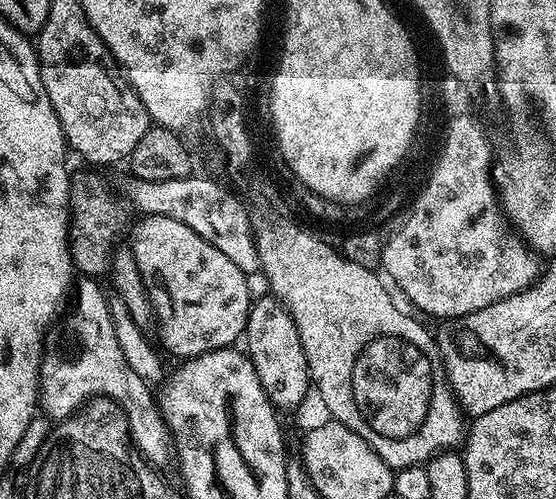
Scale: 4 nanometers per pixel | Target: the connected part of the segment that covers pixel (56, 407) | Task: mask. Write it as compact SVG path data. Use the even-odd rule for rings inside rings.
M81 276L74 285L76 298L67 302L68 310L66 305L59 320L47 330L44 352L40 355L39 408L49 422L59 423L73 416L89 399L108 397L124 408L128 432L134 435L140 456L149 463L164 461L167 457L169 460L174 449L157 398L150 385L140 379L123 358L111 323L108 297L95 283L91 276Z

